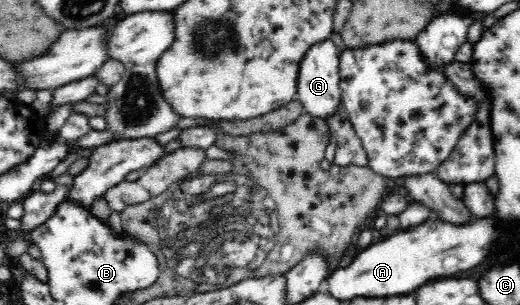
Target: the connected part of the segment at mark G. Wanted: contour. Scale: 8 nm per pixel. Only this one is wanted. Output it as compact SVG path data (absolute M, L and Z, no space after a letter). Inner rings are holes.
M331 39L323 43L315 43L311 49L307 50L300 63L296 89L296 99L300 101L305 114L327 121L329 117L335 117L339 113L342 103L339 60L340 53Z

